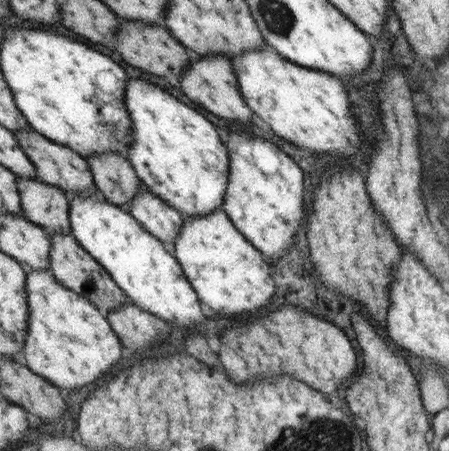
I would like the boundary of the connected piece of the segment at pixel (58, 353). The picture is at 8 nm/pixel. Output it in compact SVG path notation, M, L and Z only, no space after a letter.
M52 269L29 273L31 316L25 362L38 375L61 389L82 389L114 371L124 359L122 338L108 315L101 312L88 297L72 291L58 281Z

